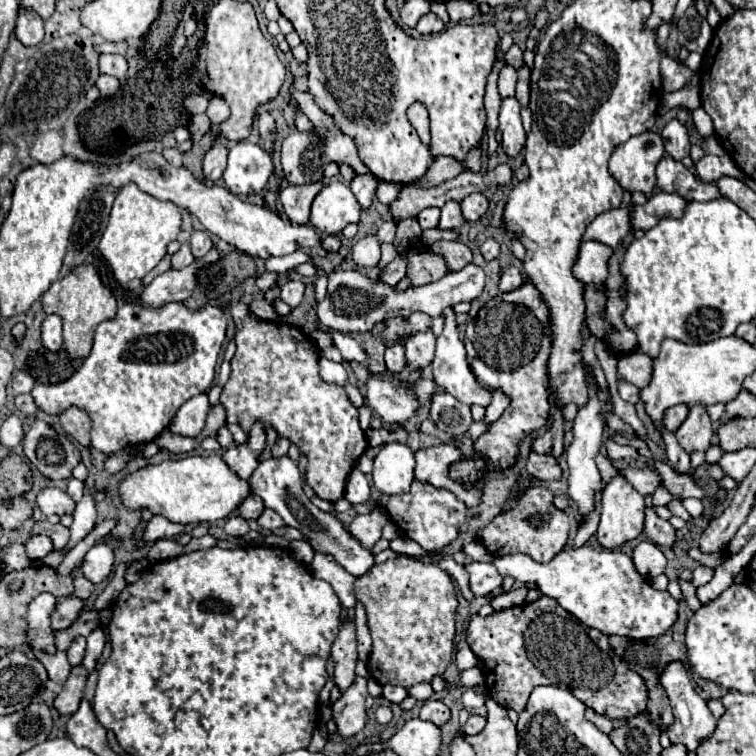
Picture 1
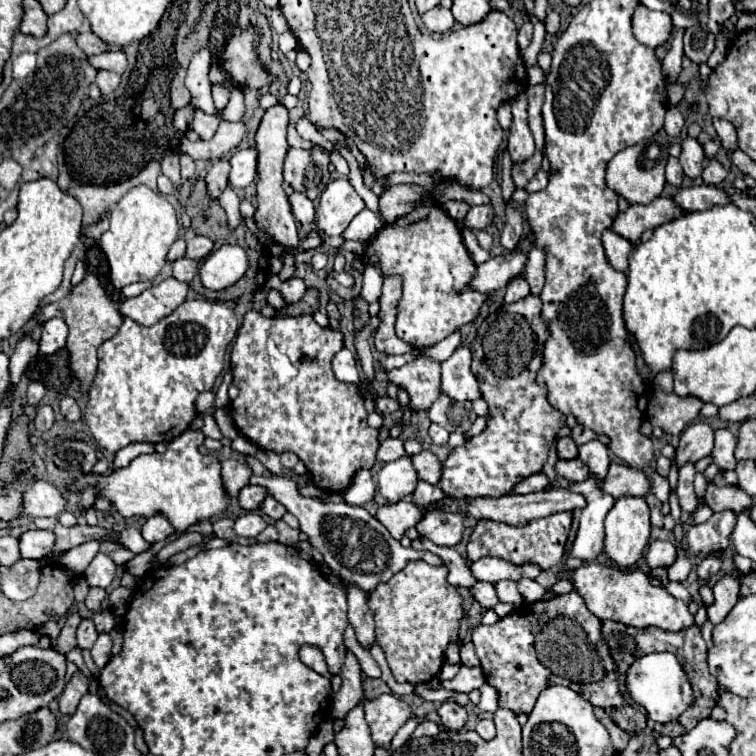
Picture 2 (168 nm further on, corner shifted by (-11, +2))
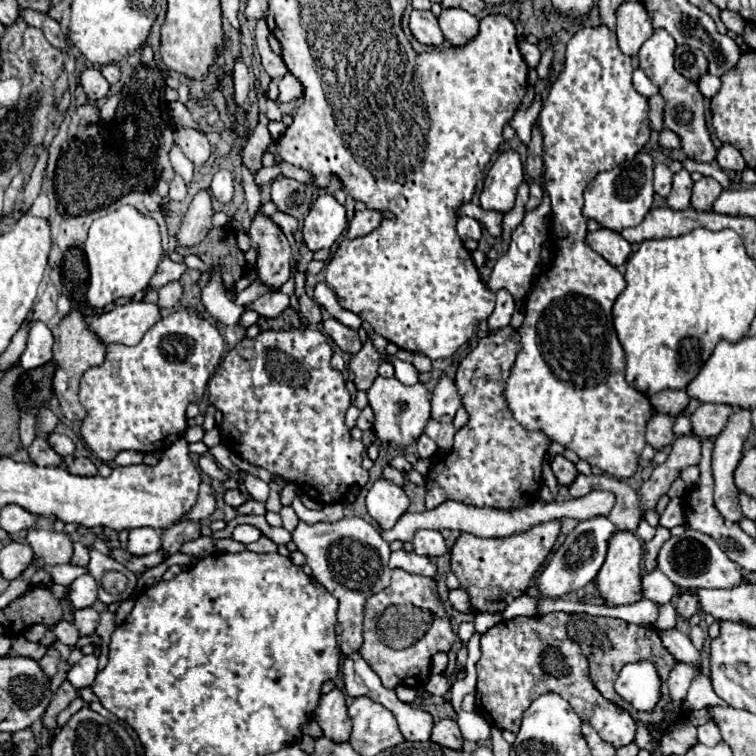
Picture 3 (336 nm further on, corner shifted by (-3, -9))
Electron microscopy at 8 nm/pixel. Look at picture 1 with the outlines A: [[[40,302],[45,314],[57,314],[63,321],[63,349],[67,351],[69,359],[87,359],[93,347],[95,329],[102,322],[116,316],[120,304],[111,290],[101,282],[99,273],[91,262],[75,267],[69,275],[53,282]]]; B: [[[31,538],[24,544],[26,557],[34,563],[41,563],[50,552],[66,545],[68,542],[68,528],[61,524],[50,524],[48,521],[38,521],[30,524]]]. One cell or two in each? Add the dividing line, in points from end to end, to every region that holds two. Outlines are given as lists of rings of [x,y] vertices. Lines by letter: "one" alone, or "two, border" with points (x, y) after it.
A: one
B: two, border (31, 534), (34, 532), (44, 534), (50, 539), (54, 548)

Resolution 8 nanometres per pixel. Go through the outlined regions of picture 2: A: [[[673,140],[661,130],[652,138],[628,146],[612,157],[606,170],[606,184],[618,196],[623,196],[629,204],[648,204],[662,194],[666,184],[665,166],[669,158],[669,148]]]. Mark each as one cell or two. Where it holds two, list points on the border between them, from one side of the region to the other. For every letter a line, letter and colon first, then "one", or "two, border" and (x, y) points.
A: one

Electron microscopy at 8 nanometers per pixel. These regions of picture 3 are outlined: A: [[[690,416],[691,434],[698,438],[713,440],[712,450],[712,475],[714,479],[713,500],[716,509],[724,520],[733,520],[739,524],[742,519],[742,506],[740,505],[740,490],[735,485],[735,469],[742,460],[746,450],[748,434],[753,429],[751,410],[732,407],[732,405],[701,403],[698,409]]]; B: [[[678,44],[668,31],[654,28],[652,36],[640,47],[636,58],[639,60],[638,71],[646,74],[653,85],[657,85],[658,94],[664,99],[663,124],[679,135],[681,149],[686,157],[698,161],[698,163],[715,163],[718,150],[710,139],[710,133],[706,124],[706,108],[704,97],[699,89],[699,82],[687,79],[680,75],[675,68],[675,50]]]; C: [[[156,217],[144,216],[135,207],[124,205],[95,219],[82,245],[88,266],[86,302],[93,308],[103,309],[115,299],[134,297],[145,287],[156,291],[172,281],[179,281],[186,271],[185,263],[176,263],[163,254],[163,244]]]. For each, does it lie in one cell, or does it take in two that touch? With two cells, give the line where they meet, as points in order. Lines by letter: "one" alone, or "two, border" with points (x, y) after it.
A: two, border (735, 408), (725, 424), (713, 440)
B: one
C: two, border (163, 254), (155, 270), (147, 286)

